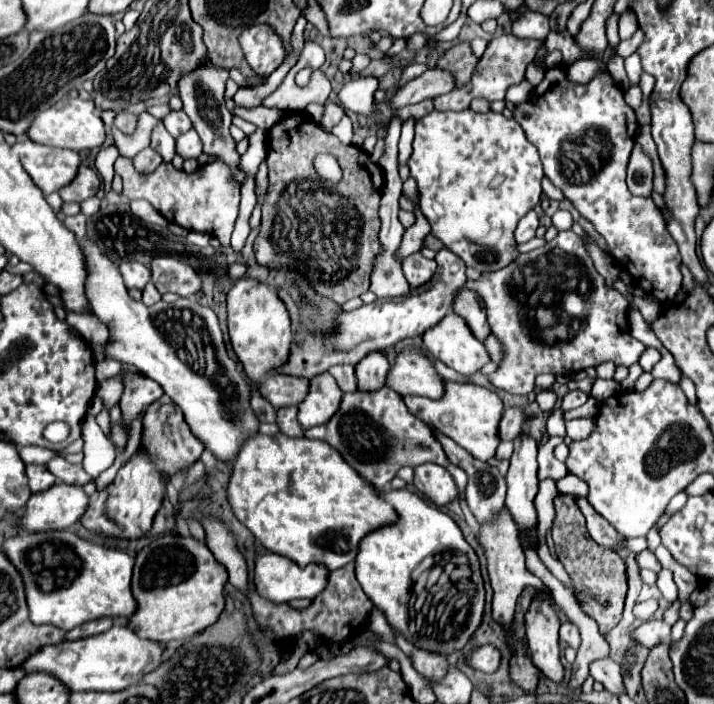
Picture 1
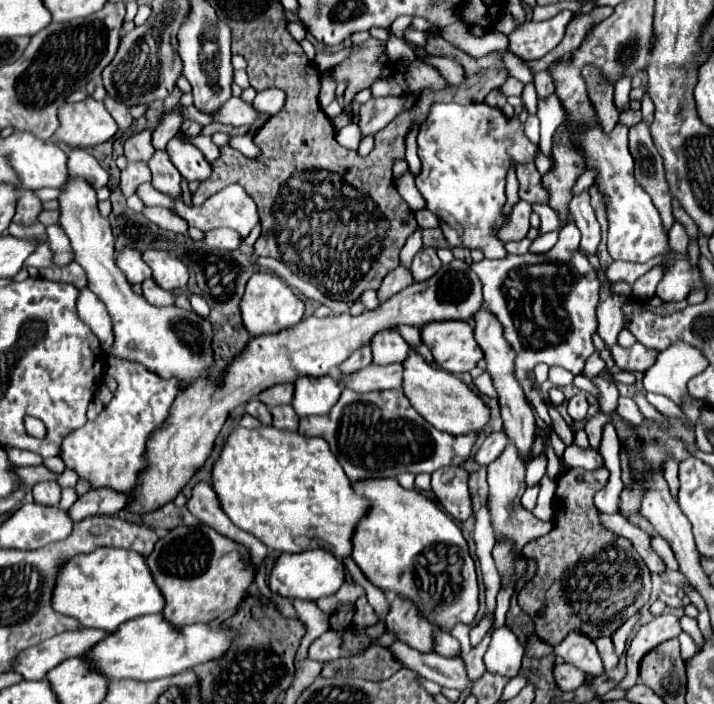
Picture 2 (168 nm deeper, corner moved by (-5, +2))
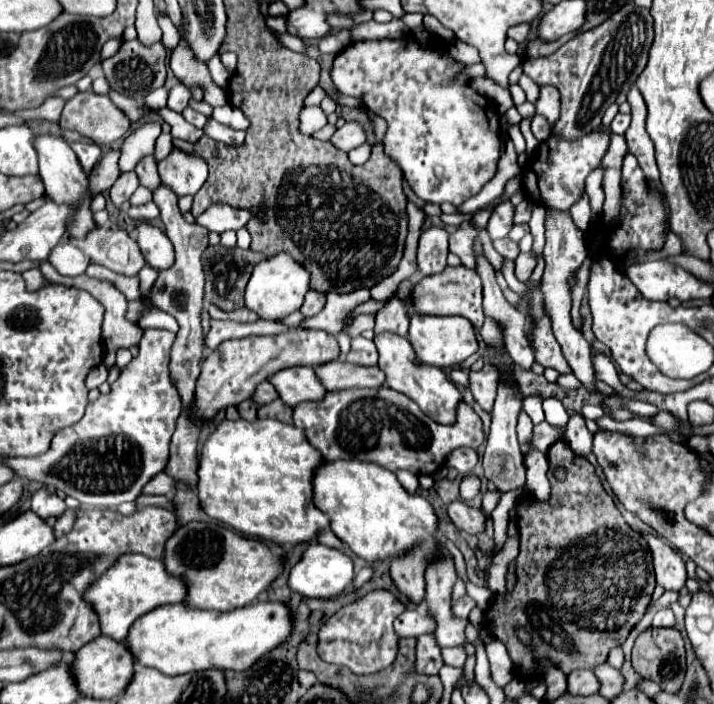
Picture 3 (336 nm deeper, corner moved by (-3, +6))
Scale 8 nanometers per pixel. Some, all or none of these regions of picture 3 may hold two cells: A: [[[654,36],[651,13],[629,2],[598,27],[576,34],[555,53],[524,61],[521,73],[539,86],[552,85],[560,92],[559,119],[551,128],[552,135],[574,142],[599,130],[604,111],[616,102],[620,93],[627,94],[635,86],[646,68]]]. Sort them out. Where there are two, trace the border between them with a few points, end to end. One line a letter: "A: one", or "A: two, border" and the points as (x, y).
A: one

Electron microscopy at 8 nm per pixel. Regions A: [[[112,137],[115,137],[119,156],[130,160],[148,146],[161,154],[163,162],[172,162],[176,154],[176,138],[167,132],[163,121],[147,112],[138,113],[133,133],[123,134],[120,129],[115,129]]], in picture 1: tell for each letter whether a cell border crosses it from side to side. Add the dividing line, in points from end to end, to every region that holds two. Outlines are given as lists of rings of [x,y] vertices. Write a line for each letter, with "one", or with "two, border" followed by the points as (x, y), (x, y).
A: two, border (158, 120), (150, 132), (150, 145)

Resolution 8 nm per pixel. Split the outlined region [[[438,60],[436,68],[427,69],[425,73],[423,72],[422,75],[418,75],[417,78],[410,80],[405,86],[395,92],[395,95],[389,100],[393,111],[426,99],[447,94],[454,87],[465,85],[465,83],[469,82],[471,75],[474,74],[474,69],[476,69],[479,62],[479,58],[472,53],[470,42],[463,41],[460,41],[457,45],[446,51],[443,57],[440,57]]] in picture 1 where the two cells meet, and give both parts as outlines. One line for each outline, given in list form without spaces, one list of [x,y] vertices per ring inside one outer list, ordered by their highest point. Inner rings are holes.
[[[463,41],[446,51],[438,60],[436,68],[451,71],[456,79],[456,86],[462,86],[469,82],[479,62],[479,58],[472,53],[470,42]]]
[[[441,68],[427,69],[395,92],[389,100],[393,111],[449,93],[456,87],[452,72]]]

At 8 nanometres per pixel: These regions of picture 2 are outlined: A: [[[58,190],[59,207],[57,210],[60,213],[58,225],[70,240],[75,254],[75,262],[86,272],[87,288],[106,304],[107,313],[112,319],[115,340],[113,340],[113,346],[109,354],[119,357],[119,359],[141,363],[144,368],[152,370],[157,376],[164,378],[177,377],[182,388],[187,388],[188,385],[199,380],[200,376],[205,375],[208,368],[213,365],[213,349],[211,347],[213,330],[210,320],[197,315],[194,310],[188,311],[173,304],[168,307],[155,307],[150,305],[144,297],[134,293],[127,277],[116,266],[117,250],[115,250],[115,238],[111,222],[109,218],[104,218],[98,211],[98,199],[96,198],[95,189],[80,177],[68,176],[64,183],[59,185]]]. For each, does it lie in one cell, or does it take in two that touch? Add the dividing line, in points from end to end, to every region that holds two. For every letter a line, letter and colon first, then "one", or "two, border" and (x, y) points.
A: one

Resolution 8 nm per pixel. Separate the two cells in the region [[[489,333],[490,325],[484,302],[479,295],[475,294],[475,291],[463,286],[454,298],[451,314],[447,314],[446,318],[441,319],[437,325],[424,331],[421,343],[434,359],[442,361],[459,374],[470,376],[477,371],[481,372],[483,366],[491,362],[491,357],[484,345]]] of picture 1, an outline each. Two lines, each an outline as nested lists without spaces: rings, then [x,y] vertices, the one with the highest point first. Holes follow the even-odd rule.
[[[463,286],[458,290],[457,297],[454,298],[452,312],[463,317],[467,321],[469,328],[473,331],[473,336],[485,341],[490,333],[490,325],[487,319],[486,307],[475,291]]]
[[[455,312],[447,314],[446,318],[441,319],[437,325],[430,327],[424,331],[422,338],[422,346],[426,349],[434,359],[442,361],[447,367],[464,376],[470,376],[474,373],[481,372],[486,363],[491,362],[491,357],[487,353],[484,341],[475,338],[473,331],[469,328],[467,321]]]

